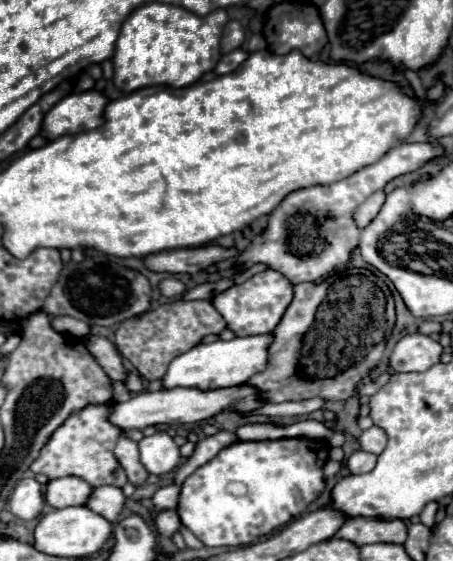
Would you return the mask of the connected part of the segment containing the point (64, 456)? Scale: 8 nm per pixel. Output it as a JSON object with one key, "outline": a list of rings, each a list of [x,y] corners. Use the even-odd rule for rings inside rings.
{"outline":[[[90,405],[90,407],[74,413],[72,417],[68,417],[68,421],[54,431],[48,445],[42,447],[40,457],[30,465],[30,469],[34,473],[46,475],[48,479],[76,475],[76,477],[88,481],[94,489],[100,485],[124,487],[124,483],[128,479],[126,479],[124,469],[120,467],[120,463],[114,457],[114,447],[116,447],[116,441],[122,435],[122,431],[118,427],[114,427],[112,423],[108,423],[108,409],[110,409],[110,405]]]}

